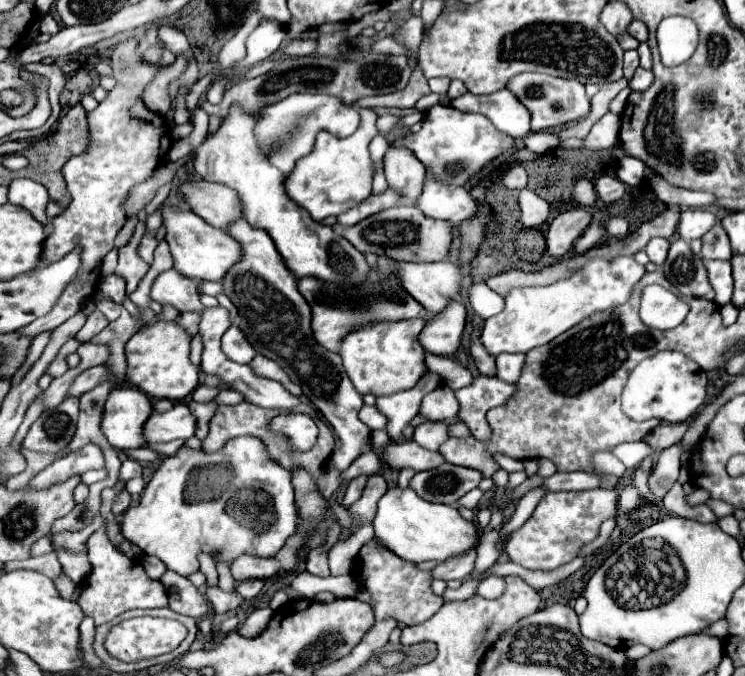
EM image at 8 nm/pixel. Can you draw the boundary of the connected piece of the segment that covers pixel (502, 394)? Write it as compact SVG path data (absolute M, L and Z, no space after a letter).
M478 375L472 385L458 391L458 421L462 421L476 439L488 439L490 427L486 423L486 413L492 407L504 405L516 393L516 385L504 383L494 377Z

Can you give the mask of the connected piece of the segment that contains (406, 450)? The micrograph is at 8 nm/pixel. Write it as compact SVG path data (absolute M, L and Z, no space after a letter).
M398 441L386 445L382 453L384 465L388 463L390 469L402 471L402 469L414 469L414 471L428 471L444 463L442 455L438 451L428 451L416 445L414 441Z

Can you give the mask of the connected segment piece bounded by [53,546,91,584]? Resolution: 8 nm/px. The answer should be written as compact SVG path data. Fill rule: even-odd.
M53 547L63 571L72 581L80 584L90 574L91 564L87 552L76 553L68 549Z

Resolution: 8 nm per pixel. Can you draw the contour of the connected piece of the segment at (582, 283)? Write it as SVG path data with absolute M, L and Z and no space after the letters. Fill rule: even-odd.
M618 257L614 261L592 259L570 279L556 281L548 287L524 287L514 289L506 295L506 307L494 317L486 319L482 329L482 345L490 355L500 353L528 353L534 347L550 343L562 331L574 327L582 319L590 317L594 311L610 309L626 303L632 287L646 273L634 257Z

